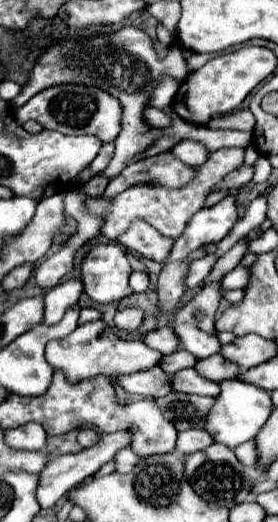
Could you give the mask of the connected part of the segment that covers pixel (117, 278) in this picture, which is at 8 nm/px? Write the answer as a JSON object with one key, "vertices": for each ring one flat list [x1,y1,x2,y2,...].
{"vertices":[[96,245,82,261,82,283,86,295,96,303,112,303,132,295,128,285,130,263,120,245]]}

